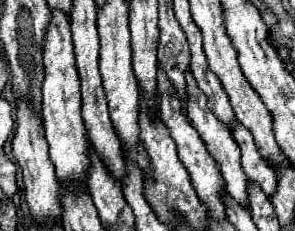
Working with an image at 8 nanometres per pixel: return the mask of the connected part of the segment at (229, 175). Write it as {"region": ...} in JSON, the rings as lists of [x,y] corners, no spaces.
{"region":[[[191,71],[185,73],[185,83],[187,83],[187,95],[189,95],[189,99],[187,99],[187,115],[189,115],[191,123],[193,123],[193,127],[199,131],[201,139],[205,141],[209,153],[211,153],[213,159],[219,163],[221,175],[223,175],[223,179],[225,179],[225,183],[227,183],[227,193],[233,195],[235,201],[243,201],[243,205],[247,207],[247,177],[245,177],[245,173],[243,173],[243,169],[241,169],[239,149],[237,149],[237,143],[233,141],[233,135],[231,135],[229,127],[227,127],[225,123],[217,121],[217,117],[215,117],[215,115],[211,113],[211,109],[207,107],[205,95],[201,93],[201,89],[197,89],[197,83],[193,81]]]}

